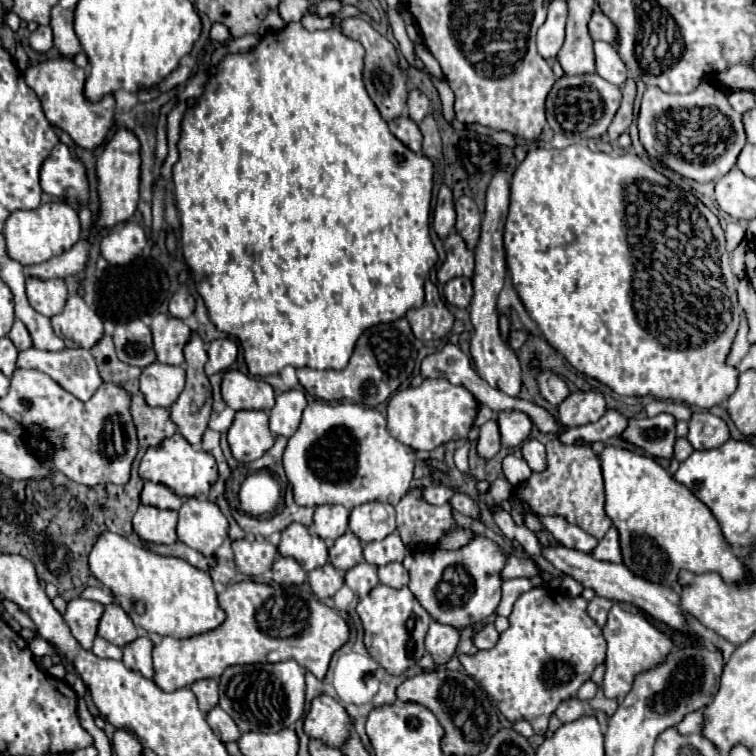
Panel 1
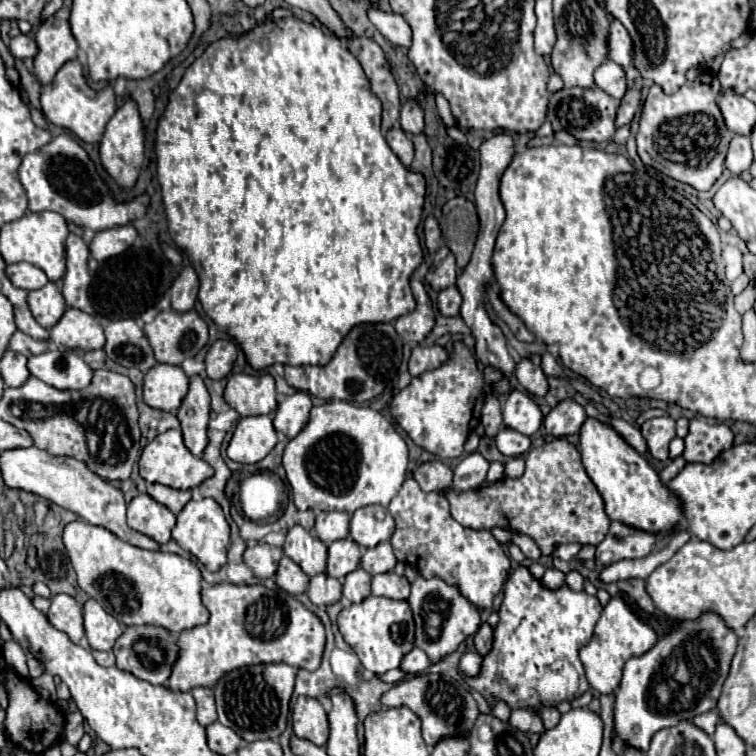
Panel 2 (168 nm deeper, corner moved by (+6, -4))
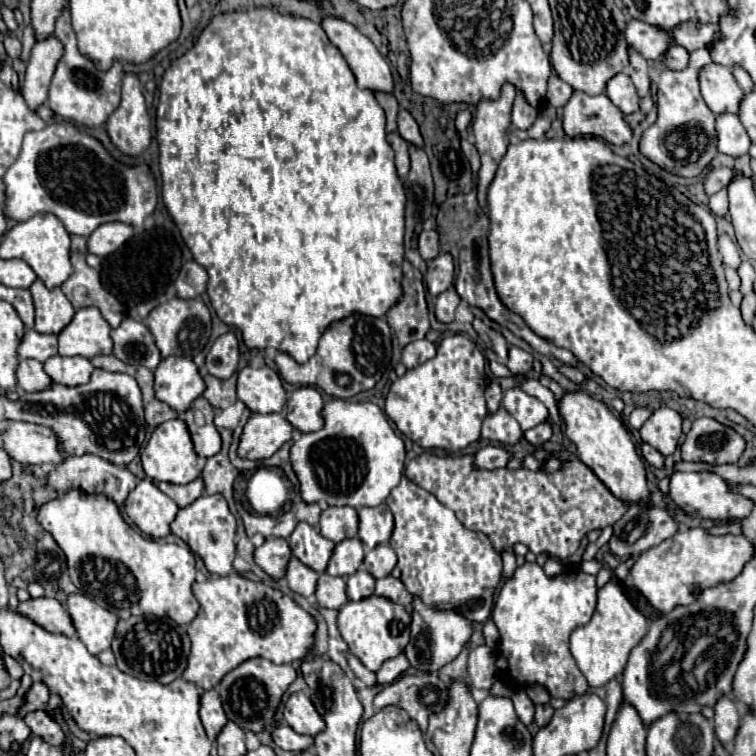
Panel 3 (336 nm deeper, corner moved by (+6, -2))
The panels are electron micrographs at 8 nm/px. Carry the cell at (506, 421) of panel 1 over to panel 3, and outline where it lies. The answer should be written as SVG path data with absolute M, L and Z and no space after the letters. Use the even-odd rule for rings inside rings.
M512 387L504 393L502 407L520 423L522 431L548 421L548 413L546 413L544 403L528 393L524 393L520 387Z

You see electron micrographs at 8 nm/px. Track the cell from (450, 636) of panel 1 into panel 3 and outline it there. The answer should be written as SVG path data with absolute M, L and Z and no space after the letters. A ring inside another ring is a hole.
M404 653L398 655L398 657L394 657L394 659L390 659L390 661L384 661L382 667L376 671L376 679L378 679L378 681L376 681L374 687L390 685L390 683L396 681L408 667L410 667L410 663L406 661L406 655L404 655Z

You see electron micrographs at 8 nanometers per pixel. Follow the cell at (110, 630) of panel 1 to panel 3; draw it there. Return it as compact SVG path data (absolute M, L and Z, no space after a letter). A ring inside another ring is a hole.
M76 593L66 601L66 611L72 619L78 639L88 647L92 655L98 655L110 649L110 641L114 637L118 617L108 609L102 609L86 595Z

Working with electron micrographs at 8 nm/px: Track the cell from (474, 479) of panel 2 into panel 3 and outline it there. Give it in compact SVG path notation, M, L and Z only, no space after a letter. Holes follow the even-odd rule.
M488 445L488 447L482 447L478 453L476 453L476 465L480 469L498 469L498 467L506 467L512 459L512 453L500 445Z

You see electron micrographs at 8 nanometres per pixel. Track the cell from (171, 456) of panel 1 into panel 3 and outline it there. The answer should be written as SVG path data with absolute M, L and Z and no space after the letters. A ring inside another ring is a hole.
M170 419L170 421L160 423L154 429L148 445L144 447L144 451L140 455L142 455L141 463L146 475L150 479L154 479L156 483L158 481L190 483L200 475L200 471L196 469L196 453L194 453L194 447L192 447L192 439L190 439L188 427L182 419Z

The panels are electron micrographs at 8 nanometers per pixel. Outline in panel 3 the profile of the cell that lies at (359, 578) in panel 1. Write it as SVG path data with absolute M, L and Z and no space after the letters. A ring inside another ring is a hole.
M358 569L346 581L346 585L348 585L348 589L346 589L348 599L350 601L360 601L360 599L370 597L374 593L374 583L376 583L376 579L366 569Z

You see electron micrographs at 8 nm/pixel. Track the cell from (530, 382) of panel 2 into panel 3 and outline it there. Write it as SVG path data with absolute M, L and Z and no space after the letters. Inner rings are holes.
M510 347L506 367L508 367L514 375L524 375L524 373L528 373L528 371L532 369L532 361L534 361L534 359L532 359L530 353L522 351L520 347Z

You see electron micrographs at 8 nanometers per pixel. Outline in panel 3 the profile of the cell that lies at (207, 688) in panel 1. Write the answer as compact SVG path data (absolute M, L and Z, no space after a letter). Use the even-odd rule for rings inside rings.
M214 689L206 691L202 695L200 719L202 719L202 725L204 725L206 735L208 735L210 741L214 741L218 737L218 733L224 729L224 725L228 723L226 713L222 709L222 701L220 701L220 697L218 697L218 693Z

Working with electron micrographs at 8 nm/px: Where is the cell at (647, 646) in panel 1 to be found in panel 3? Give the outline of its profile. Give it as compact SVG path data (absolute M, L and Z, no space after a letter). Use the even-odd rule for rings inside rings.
M608 581L604 587L600 587L592 619L586 625L574 629L570 635L570 653L576 659L578 669L588 679L588 685L604 687L610 679L622 673L630 651L634 649L634 645L638 645L638 641L642 641L646 629L648 629L646 617L626 599L616 581Z

